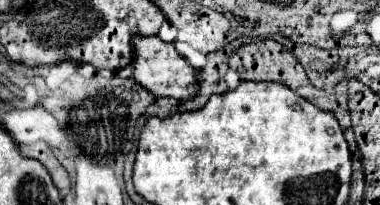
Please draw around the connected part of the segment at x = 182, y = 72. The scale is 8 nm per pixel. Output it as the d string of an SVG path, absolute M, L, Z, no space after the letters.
M144 36L132 40L134 50L134 82L152 92L156 98L176 98L176 100L192 100L196 96L196 72L188 66L188 62L174 50L174 44L162 42L158 36Z

